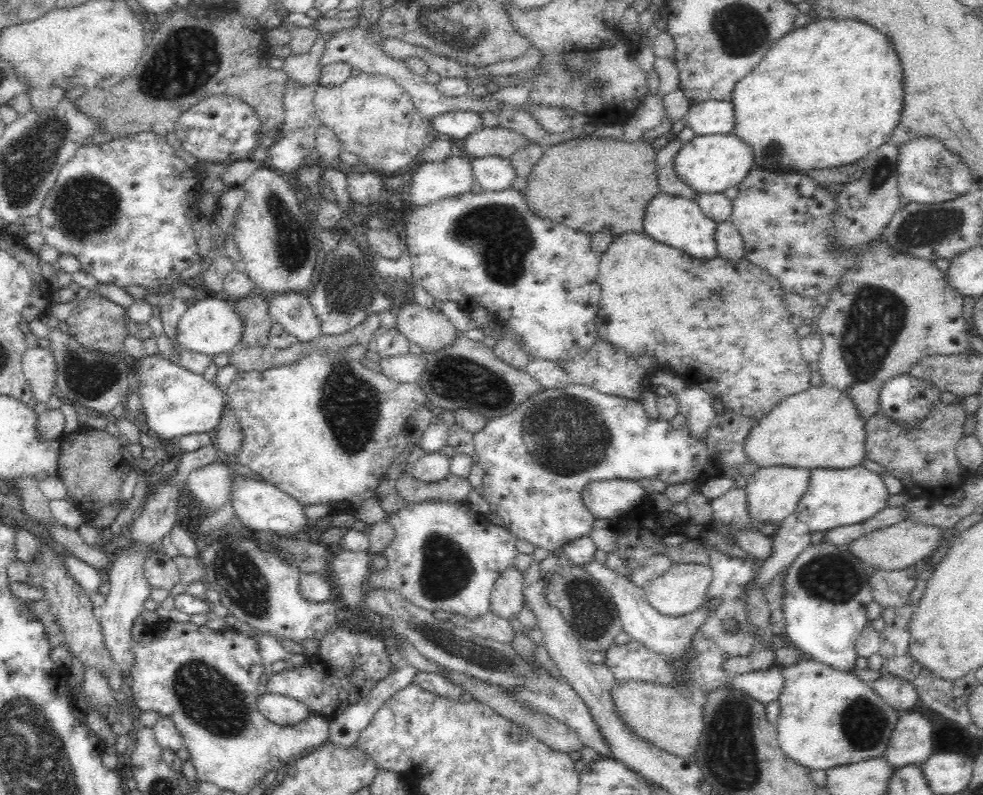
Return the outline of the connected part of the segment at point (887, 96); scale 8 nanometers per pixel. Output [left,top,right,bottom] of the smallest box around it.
[730,17,904,174]

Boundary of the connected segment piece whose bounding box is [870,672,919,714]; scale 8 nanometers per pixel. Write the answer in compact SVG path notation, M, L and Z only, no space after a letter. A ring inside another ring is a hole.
M884 672L870 686L886 704L901 714L919 708L914 685L902 678Z

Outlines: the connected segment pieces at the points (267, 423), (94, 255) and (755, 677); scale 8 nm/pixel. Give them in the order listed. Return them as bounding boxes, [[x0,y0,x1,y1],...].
[[226,345,427,514],[38,132,204,289],[730,665,784,705]]

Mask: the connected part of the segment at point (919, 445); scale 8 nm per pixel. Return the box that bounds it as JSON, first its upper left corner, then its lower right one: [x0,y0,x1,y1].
[864,400,967,500]

